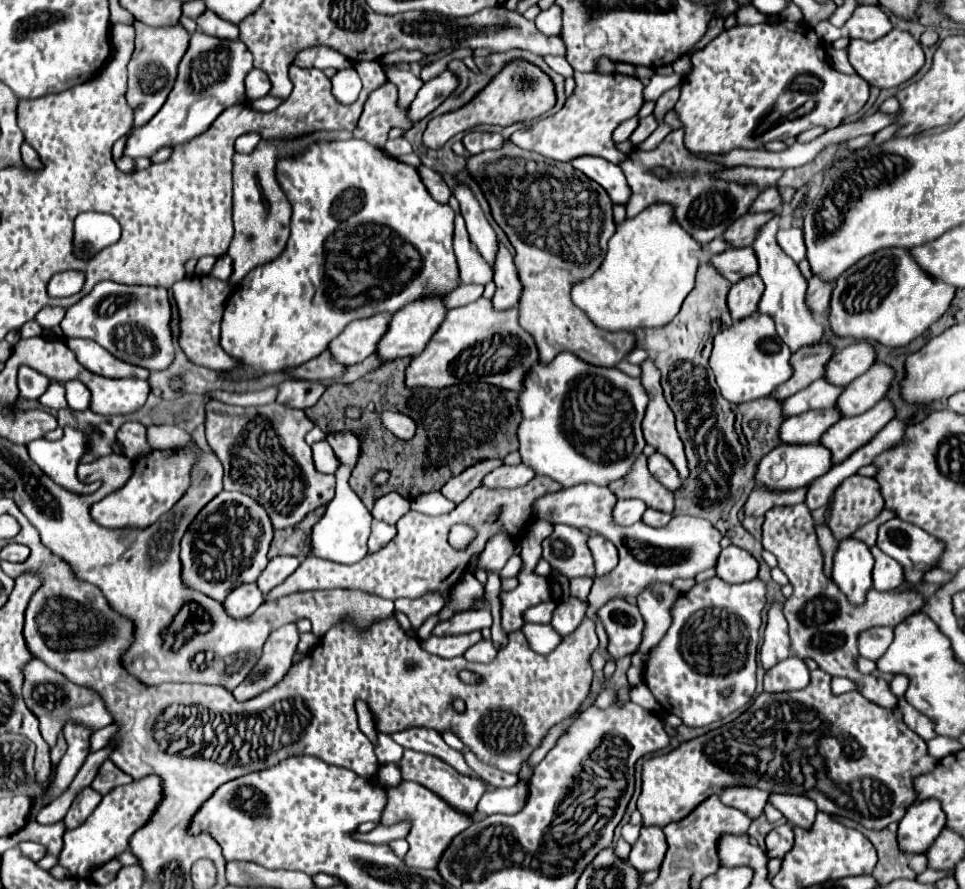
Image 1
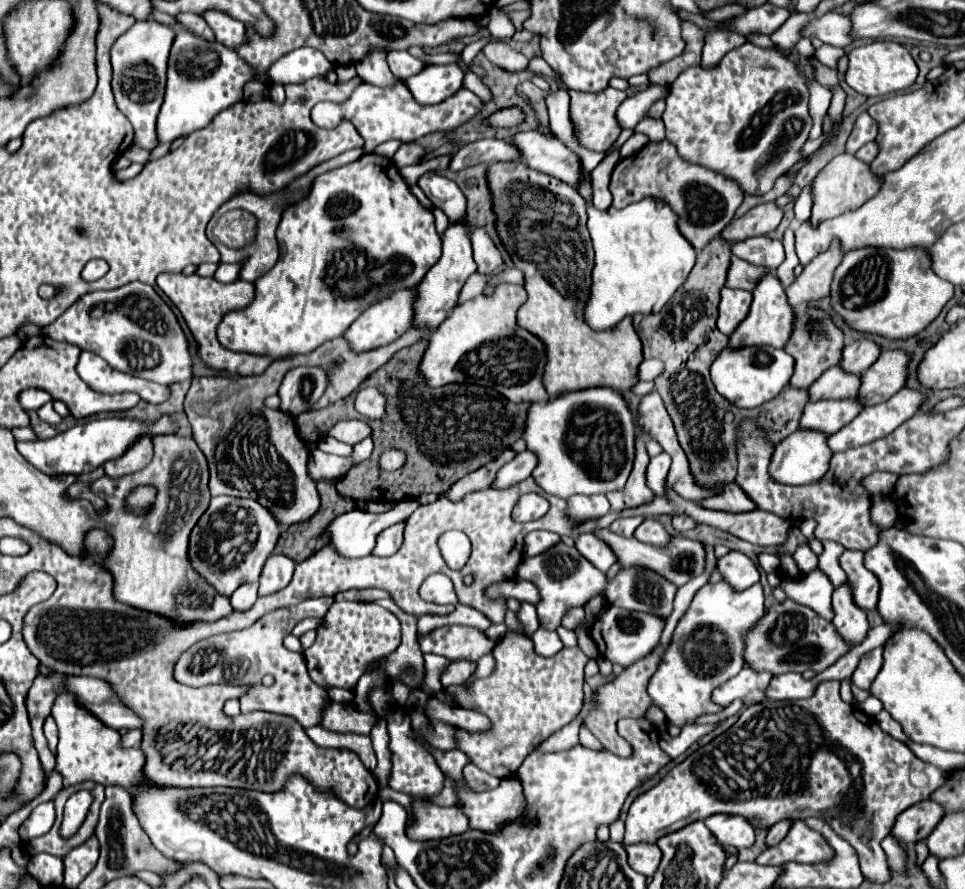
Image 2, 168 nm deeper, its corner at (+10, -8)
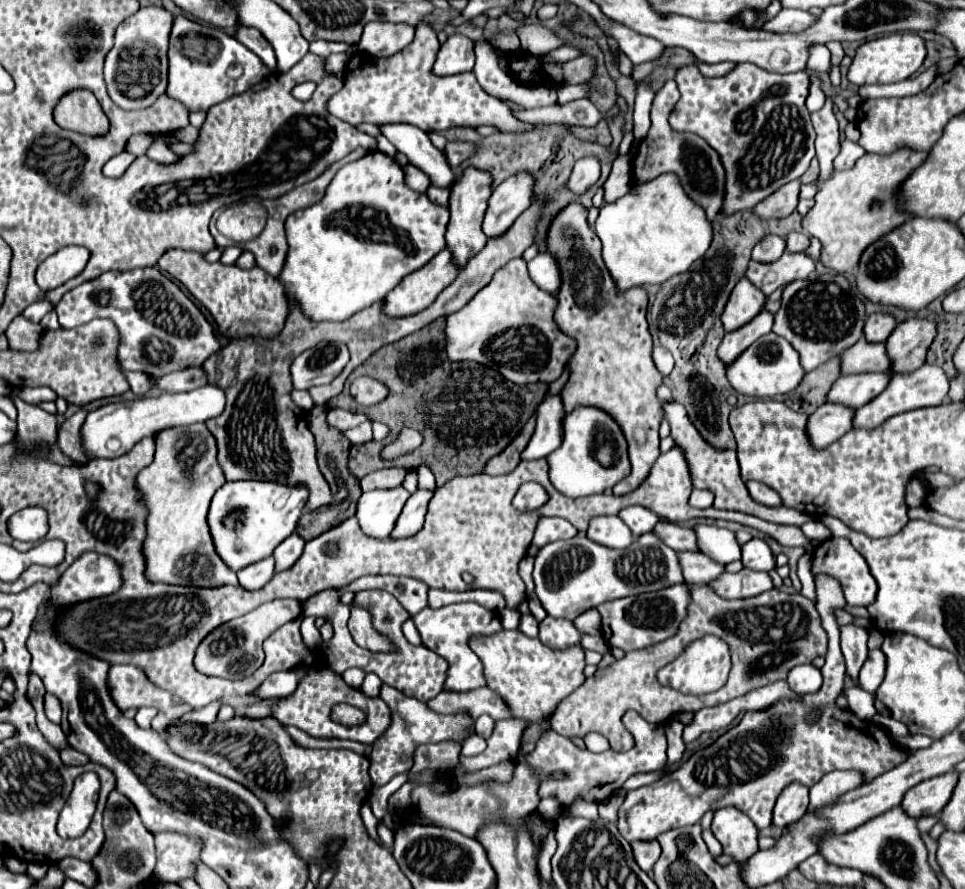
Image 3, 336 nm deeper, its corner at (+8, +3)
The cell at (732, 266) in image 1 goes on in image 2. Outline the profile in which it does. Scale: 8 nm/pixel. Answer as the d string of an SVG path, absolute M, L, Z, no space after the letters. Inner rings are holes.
M731 258L731 266L727 272L727 288L743 288L743 290L753 290L755 284L759 282L759 276L763 276L763 272L769 272L769 268L759 268L755 264L749 264L745 260L739 258Z

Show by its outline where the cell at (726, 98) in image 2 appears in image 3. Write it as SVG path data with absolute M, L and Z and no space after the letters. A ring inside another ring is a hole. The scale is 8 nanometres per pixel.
M687 65L677 73L675 81L681 91L681 101L677 103L677 109L671 113L669 121L677 131L697 133L719 153L727 173L725 197L721 207L723 215L753 209L753 205L775 193L785 183L799 179L809 169L809 163L815 157L815 129L805 107L811 85L807 71L779 75L757 69L757 65L737 65L725 77L707 79L699 73L697 65Z

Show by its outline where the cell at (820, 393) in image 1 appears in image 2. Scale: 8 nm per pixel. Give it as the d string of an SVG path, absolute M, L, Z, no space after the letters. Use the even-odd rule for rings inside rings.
M839 366L829 368L817 382L809 386L809 402L817 400L843 400L857 396L859 376L847 376Z

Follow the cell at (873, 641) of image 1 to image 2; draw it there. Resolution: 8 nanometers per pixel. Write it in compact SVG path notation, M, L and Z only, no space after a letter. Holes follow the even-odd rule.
M883 646L875 648L875 650L867 652L867 654L863 654L861 660L859 660L859 666L855 668L855 672L851 676L853 678L853 684L859 686L859 688L869 690L871 680L877 676L881 664L883 664Z

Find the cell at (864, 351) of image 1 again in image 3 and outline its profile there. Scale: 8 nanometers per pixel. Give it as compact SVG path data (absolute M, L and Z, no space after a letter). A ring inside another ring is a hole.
M873 313L869 315L867 323L865 323L865 339L867 341L887 341L887 337L891 335L891 331L895 329L897 321L893 315L887 313Z

